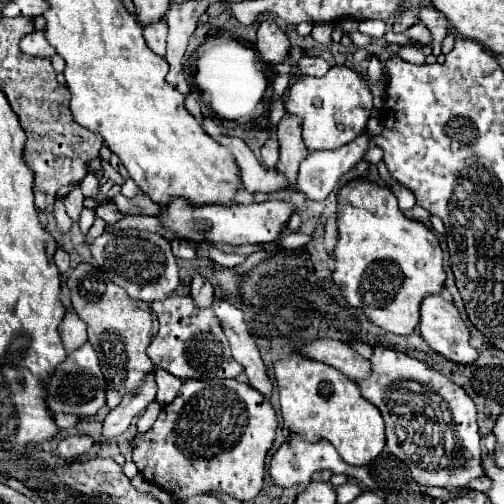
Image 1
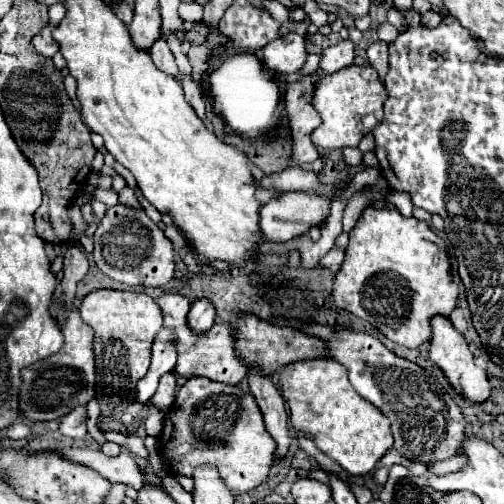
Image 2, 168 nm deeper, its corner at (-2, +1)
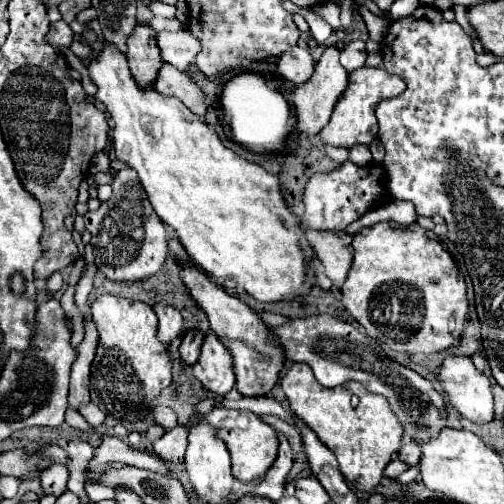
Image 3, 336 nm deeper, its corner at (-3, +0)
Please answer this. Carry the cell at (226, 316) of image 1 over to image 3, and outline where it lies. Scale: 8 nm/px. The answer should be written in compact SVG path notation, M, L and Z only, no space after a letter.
M279 436L279 440L281 440L279 442L279 456L273 462L271 470L261 480L261 484L249 492L249 496L253 496L253 498L267 498L271 502L277 502L283 496L287 474L293 464L293 452L291 452L291 446L285 436Z

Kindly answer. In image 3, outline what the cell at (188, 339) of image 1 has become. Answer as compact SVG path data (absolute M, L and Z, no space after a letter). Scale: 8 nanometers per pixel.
M209 332L201 346L201 356L191 368L195 378L211 392L225 396L235 386L233 358L215 332Z

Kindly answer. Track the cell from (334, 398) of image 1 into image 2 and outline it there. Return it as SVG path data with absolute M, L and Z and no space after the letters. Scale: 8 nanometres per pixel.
M312 359L282 367L280 389L290 407L292 427L314 441L350 475L366 475L392 447L390 421L350 385L344 365L332 359Z

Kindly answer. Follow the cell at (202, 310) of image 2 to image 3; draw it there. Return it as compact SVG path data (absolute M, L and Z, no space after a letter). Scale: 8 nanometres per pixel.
M187 332L181 340L181 346L179 346L179 354L181 354L181 364L183 366L193 366L199 358L199 348L201 348L201 342L203 342L203 334L201 332Z

